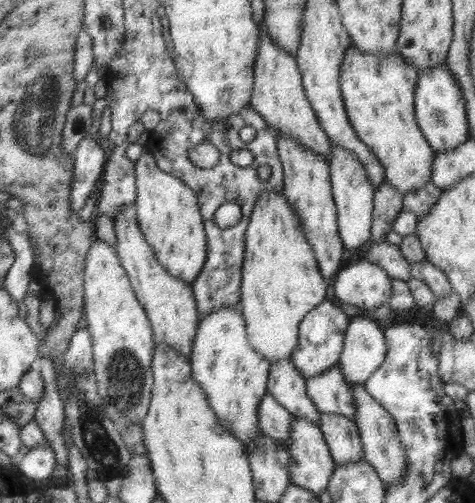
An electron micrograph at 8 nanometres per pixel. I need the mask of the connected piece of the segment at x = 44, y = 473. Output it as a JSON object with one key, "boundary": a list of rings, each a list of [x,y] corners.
{"boundary":[[[47,441],[44,447],[32,447],[19,462],[18,470],[35,482],[45,483],[56,467],[56,453]]]}

